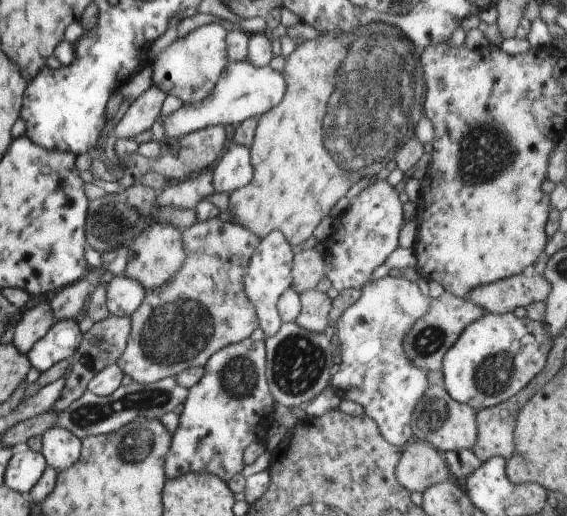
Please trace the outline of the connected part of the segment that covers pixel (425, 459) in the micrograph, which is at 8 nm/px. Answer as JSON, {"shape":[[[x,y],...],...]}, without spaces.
{"shape":[[[412,440],[403,448],[402,452],[403,454],[395,469],[396,479],[411,492],[423,492],[431,485],[445,482],[451,478],[445,458],[429,441]]]}

